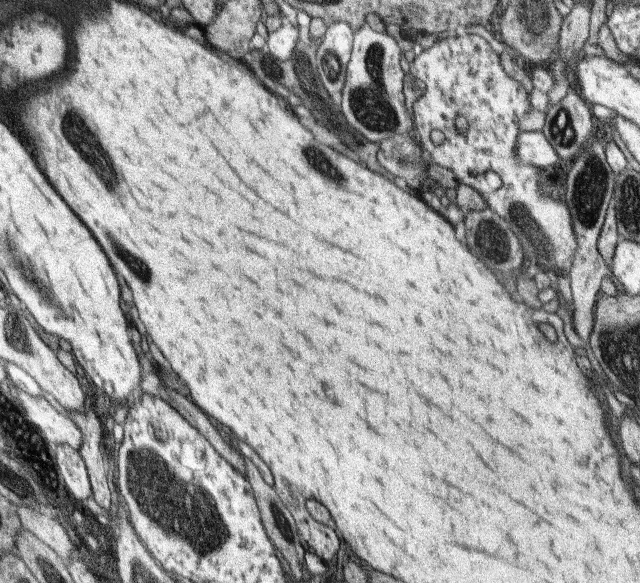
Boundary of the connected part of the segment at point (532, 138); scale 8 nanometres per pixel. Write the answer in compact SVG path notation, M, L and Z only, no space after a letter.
M521 131L516 147L516 156L522 164L539 166L544 170L554 167L564 169L559 154L542 131Z

